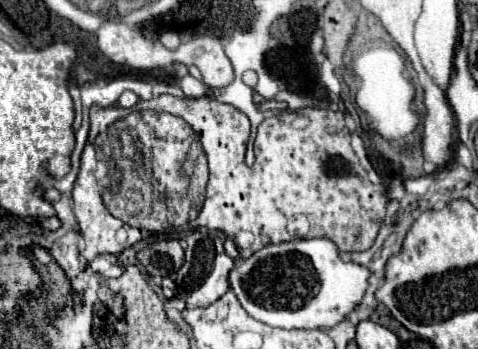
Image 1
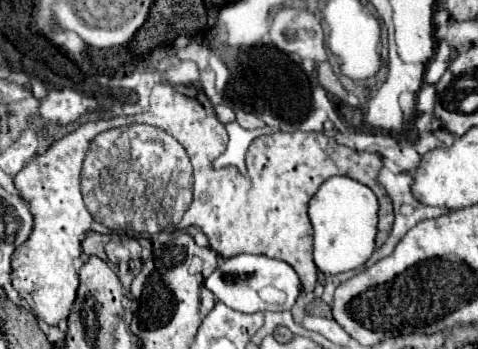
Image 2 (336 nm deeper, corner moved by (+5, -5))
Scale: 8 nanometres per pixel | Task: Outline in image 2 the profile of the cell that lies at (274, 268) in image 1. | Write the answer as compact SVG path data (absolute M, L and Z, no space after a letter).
M239 254L221 260L219 266L205 278L205 286L215 294L217 300L245 314L265 310L291 310L301 292L299 278L287 262L255 254Z

